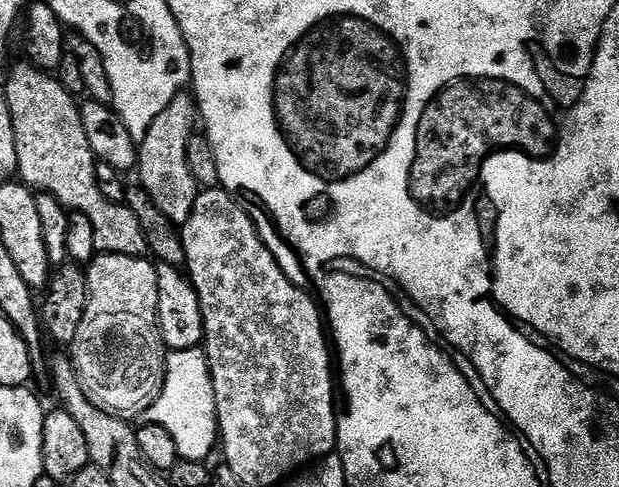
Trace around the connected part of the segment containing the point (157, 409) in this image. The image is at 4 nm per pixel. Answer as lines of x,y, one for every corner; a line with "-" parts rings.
194,347
184,351
173,351
167,356
165,385
141,416
143,423
161,425
173,437
180,460
204,462
210,460
211,450
220,442
218,411
215,408
214,385
210,365
203,349

